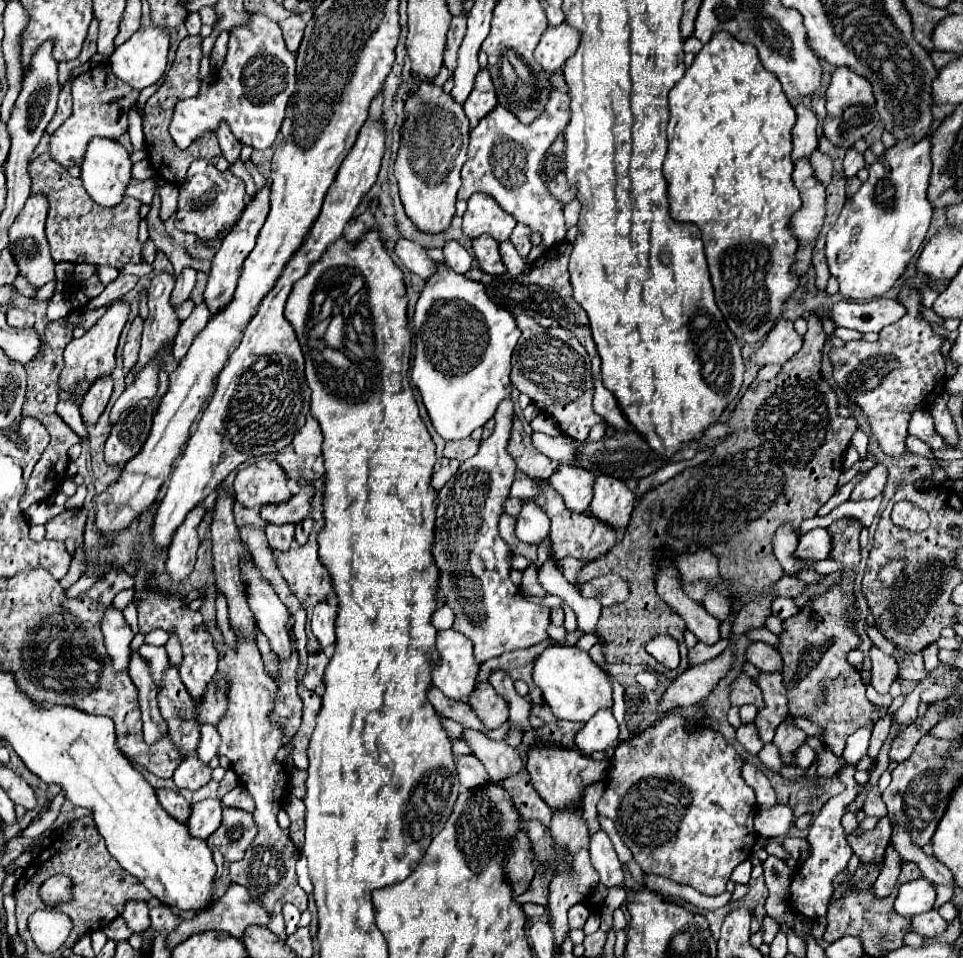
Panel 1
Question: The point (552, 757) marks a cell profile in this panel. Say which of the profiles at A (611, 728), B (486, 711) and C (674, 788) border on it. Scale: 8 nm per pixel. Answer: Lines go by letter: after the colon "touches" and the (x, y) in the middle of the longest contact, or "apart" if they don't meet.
A: touches (582, 753)
B: apart
C: touches (606, 770)

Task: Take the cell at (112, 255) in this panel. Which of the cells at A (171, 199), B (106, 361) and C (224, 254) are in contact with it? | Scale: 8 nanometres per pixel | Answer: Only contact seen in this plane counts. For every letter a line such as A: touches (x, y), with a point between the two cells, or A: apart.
A: apart
B: apart
C: apart

